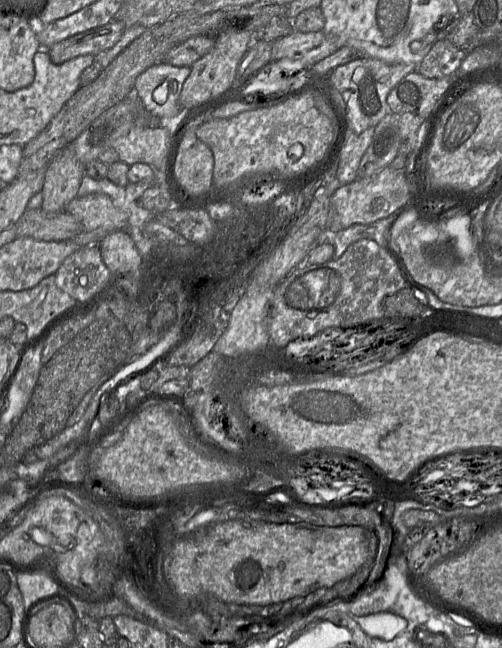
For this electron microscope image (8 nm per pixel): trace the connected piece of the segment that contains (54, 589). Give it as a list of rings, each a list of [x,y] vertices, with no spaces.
[[[47,568],[32,573],[16,573],[16,578],[23,597],[26,624],[26,618],[33,613],[32,607],[47,597],[59,593],[61,588],[53,572]]]

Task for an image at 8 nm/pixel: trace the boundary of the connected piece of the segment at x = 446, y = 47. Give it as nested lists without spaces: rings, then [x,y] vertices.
[[[438,40],[417,66],[417,71],[426,78],[440,79],[452,75],[466,55],[448,40]]]

